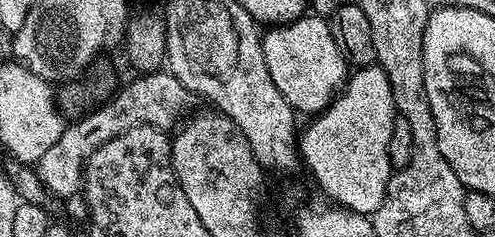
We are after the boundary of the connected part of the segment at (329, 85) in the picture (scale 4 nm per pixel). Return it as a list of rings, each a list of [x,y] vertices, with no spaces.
[[[301,16],[296,21],[268,28],[262,39],[265,67],[269,67],[277,91],[285,95],[285,103],[289,103],[296,114],[322,112],[347,84],[349,66],[341,55],[341,47],[337,47],[337,39],[333,39],[331,22],[326,16]]]

